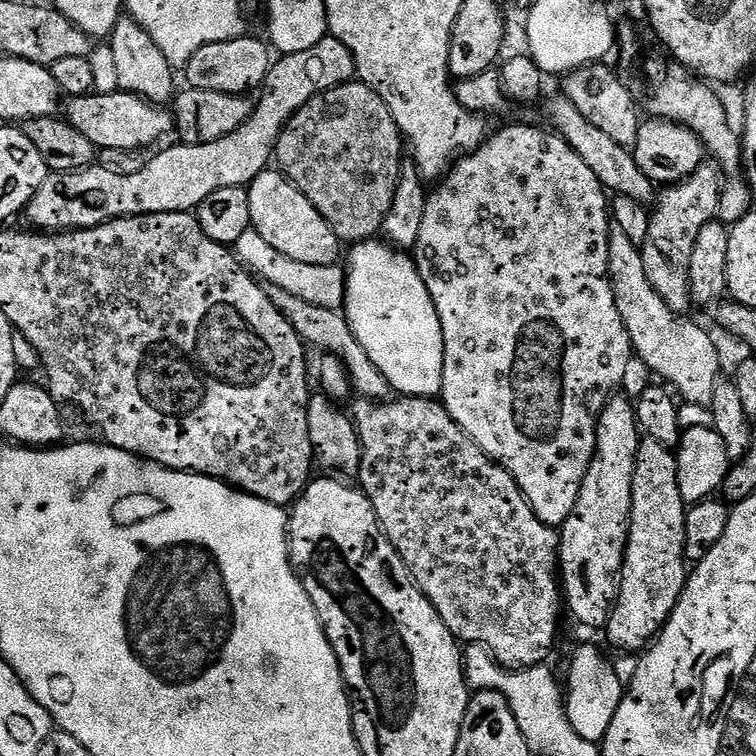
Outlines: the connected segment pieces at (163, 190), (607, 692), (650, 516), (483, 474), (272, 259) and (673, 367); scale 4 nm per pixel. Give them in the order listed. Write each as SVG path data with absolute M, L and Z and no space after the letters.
M331 34L325 36L318 46L310 46L310 50L302 50L298 54L281 55L268 70L260 101L255 101L250 118L234 130L234 134L226 134L226 138L218 138L218 142L209 144L186 144L176 142L173 148L161 147L156 157L148 158L138 174L120 174L113 168L93 166L82 168L79 172L49 172L48 177L38 186L38 194L28 204L26 217L33 229L45 232L66 232L77 228L93 228L111 220L120 220L123 216L143 216L145 214L162 214L163 212L192 212L200 207L214 190L242 188L251 184L258 174L262 174L273 163L276 155L276 143L290 118L310 102L318 94L326 90L334 90L343 84L353 83L357 79L356 62L352 51Z
M584 644L572 656L568 664L568 684L566 680L566 707L570 726L578 734L578 738L586 738L586 742L600 744L606 730L610 730L610 722L614 722L614 714L624 697L626 684L618 678L615 663L607 660L592 644Z
M641 439L638 458L634 462L634 490L628 519L628 545L624 551L624 564L620 568L616 602L612 605L612 613L606 625L609 642L614 647L621 648L619 650L621 653L636 654L647 649L671 618L674 606L678 606L678 598L690 575L689 565L684 558L687 513L688 508L682 498L682 490L678 490L675 451L662 446L662 442Z
M406 396L403 398L392 398L387 402L373 402L363 398L355 401L357 404L350 408L350 415L356 421L356 429L358 430L358 438L360 439L360 450L362 452L362 462L360 463L360 471L358 473L359 487L366 494L366 498L370 498L370 506L374 506L376 517L380 523L380 528L386 534L386 538L394 546L394 550L398 550L398 554L402 558L402 562L408 567L408 573L422 590L425 598L434 606L434 610L438 610L438 618L442 618L442 622L446 622L446 630L450 630L450 634L456 637L457 641L463 642L465 645L481 644L488 648L488 652L494 659L499 662L502 667L509 668L511 672L521 672L524 668L538 668L549 663L548 655L556 648L556 635L560 632L560 608L562 612L562 584L558 579L558 549L560 546L560 537L555 527L546 525L539 520L534 514L534 510L528 504L528 500L520 492L519 486L514 482L514 478L496 461L491 460L484 451L459 426L454 422L454 418L450 418L450 414L444 408L443 403L436 398L425 398L423 396Z
M251 230L242 234L242 238L238 238L238 242L234 245L234 255L247 271L267 285L274 284L290 294L295 294L298 298L303 298L305 302L314 302L314 306L326 306L337 310L344 307L346 272L343 267L336 264L310 266L307 262L298 262L294 258L286 258L286 254L281 254L279 250L274 250L274 246L269 246L262 239L262 234Z
M613 227L608 233L608 277L612 280L614 298L618 302L618 314L622 314L622 322L630 334L635 359L641 360L650 371L657 372L662 379L669 380L664 382L671 385L681 397L684 395L683 399L687 403L711 405L716 385L722 380L720 352L716 349L715 342L708 337L706 329L699 328L692 320L684 320L688 318L678 318L677 313L672 312L670 306L666 306L658 290L650 286L650 278L646 278L646 266L642 266L641 245L630 242L630 238L626 238L626 234L622 234L622 230L617 227Z

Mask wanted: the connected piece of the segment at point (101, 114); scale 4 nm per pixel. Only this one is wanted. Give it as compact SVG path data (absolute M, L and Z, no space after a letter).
M115 91L112 93L93 92L91 96L70 96L62 108L63 119L70 126L82 130L90 142L101 150L148 150L151 144L159 145L167 132L174 128L174 116L167 107L151 104L133 92Z

